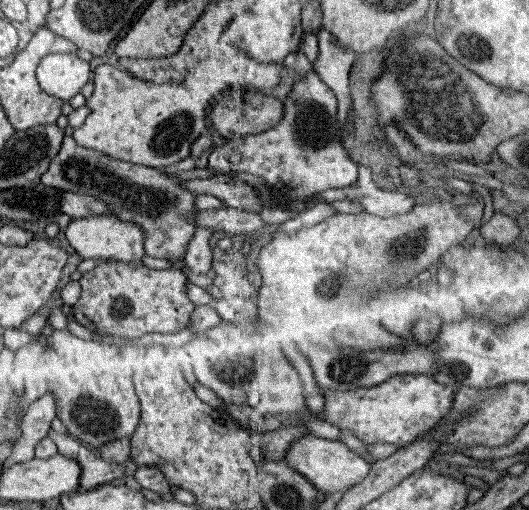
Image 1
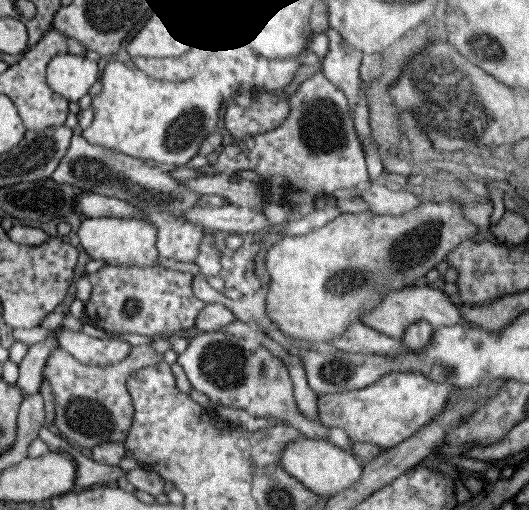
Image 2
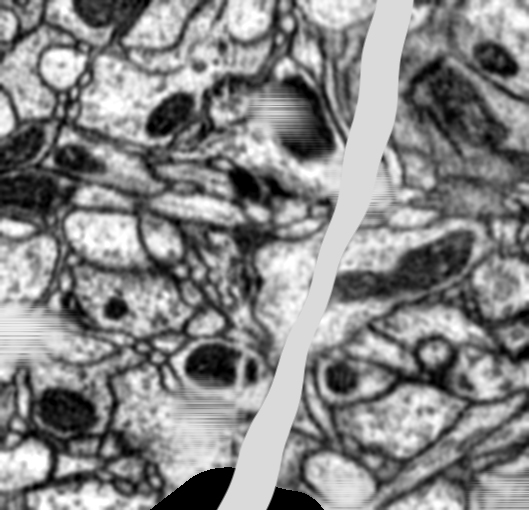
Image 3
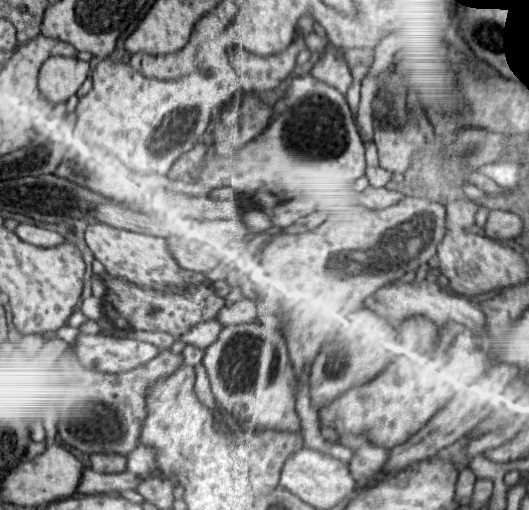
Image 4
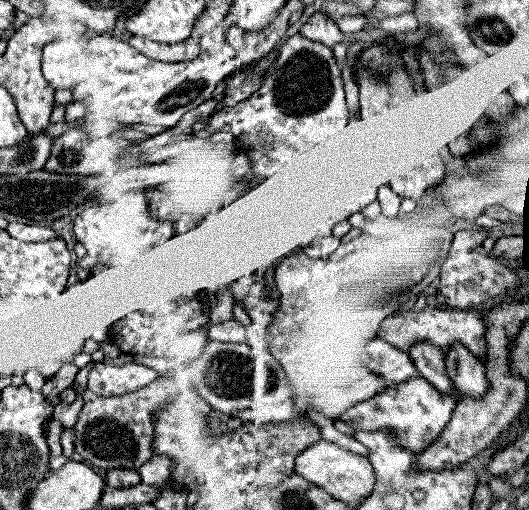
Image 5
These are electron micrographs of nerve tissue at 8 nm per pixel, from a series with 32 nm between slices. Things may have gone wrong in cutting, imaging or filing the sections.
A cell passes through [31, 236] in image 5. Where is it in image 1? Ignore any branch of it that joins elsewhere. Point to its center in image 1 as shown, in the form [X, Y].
[14, 237]

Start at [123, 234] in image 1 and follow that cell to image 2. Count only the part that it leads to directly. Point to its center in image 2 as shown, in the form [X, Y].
[119, 243]

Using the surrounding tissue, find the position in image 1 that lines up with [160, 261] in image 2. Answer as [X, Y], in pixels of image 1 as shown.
[150, 262]

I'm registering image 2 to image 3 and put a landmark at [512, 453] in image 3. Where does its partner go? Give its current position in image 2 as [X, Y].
[498, 437]

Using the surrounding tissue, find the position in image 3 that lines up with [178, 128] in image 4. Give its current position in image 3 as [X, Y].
[179, 108]

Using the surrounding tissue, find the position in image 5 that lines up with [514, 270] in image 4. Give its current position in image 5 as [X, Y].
[513, 285]

